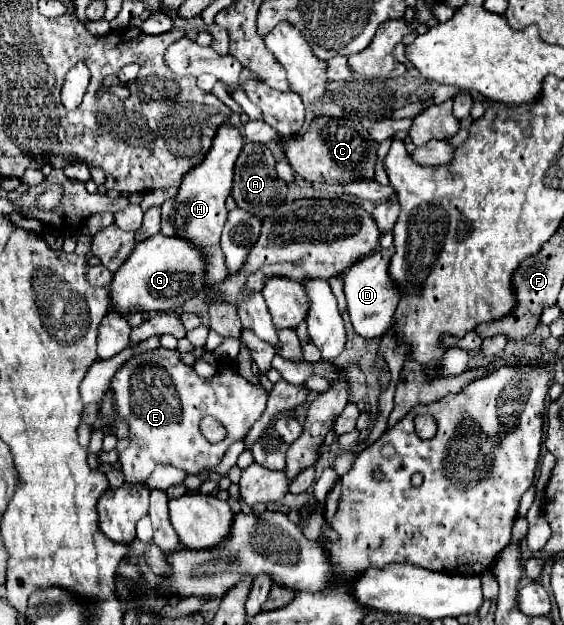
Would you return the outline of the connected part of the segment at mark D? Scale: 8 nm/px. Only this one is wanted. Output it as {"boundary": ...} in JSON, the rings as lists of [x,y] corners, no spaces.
{"boundary":[[[393,246],[377,250],[373,256],[369,256],[369,260],[357,260],[349,270],[341,274],[351,324],[355,332],[363,338],[381,338],[393,318],[393,304],[397,304],[397,294],[393,292],[393,282],[389,282],[387,278],[391,256]]]}

